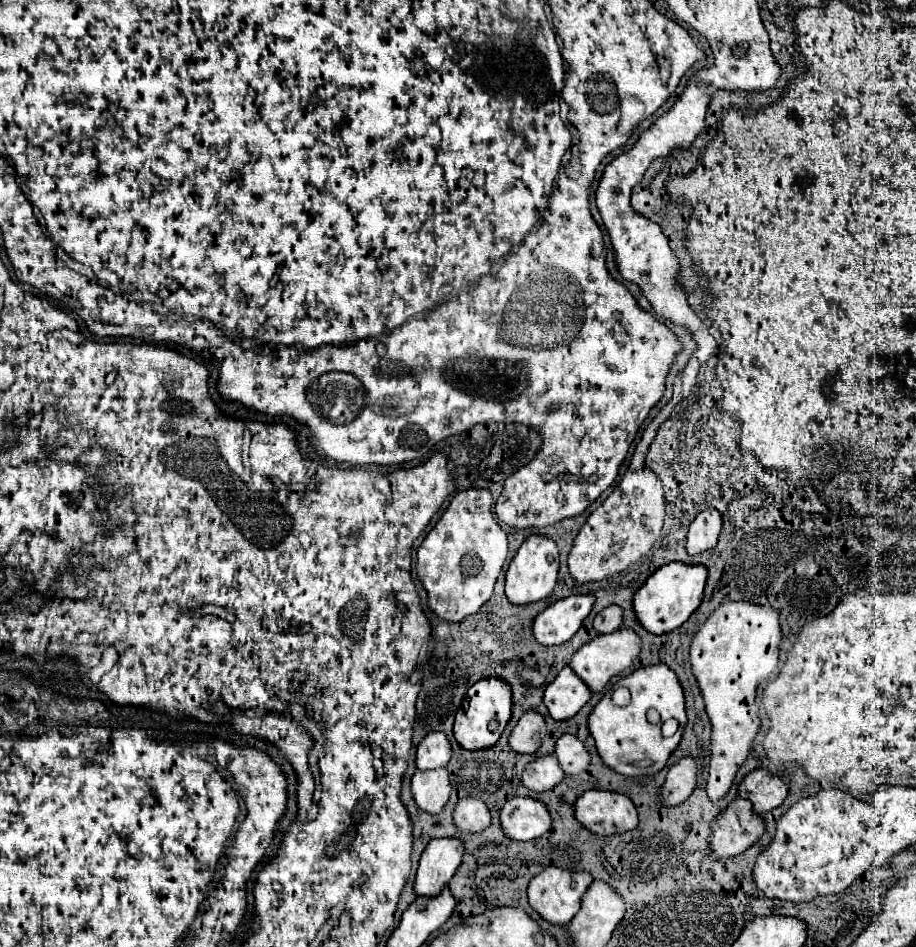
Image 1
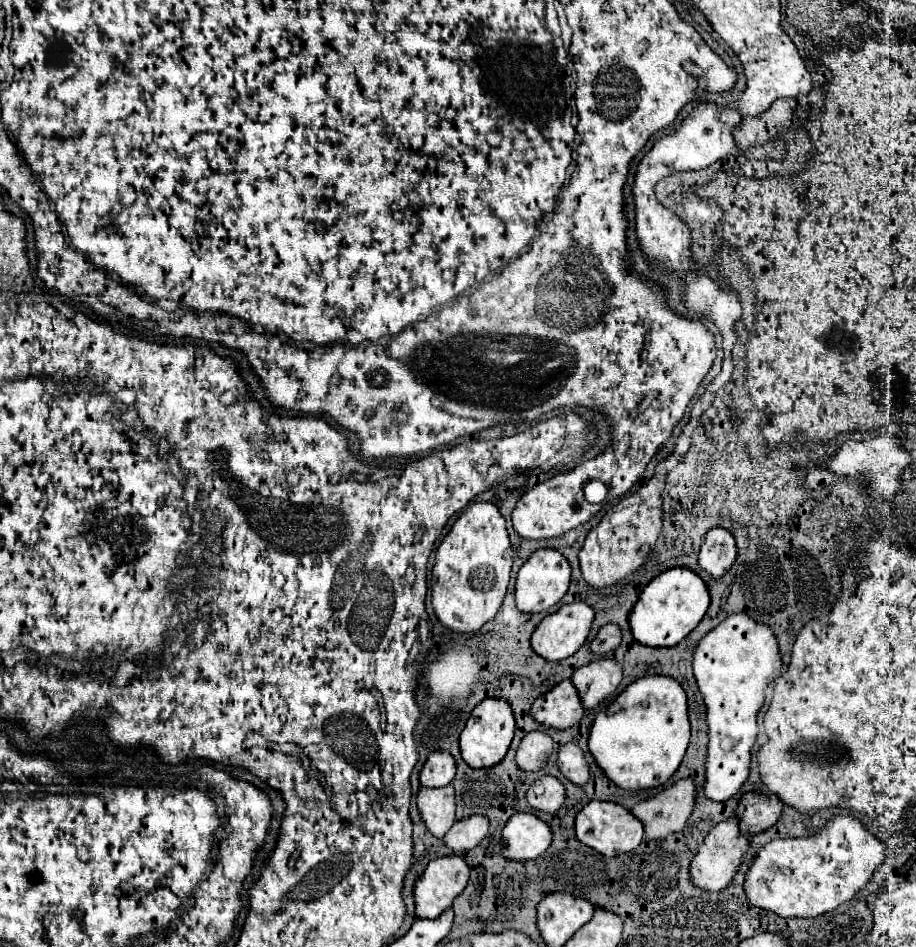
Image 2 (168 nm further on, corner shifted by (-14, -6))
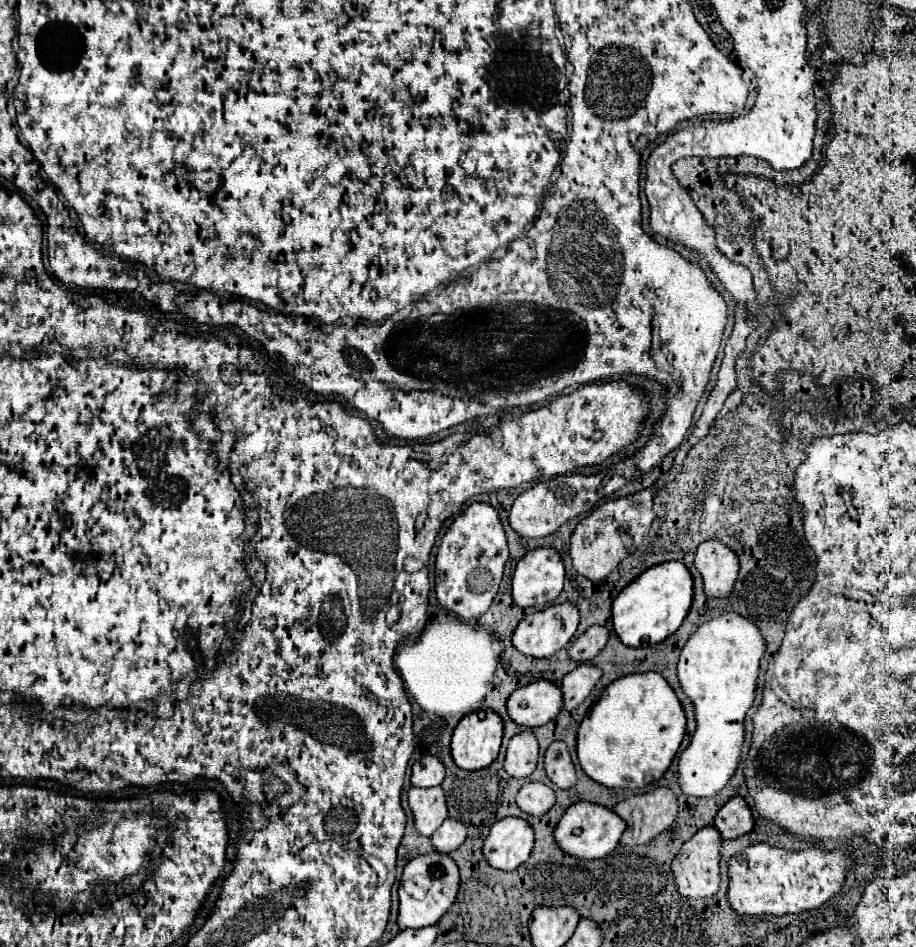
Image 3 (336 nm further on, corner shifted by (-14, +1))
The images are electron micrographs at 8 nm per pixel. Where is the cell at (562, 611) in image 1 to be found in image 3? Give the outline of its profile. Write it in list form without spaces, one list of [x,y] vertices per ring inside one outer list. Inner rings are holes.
[[[552,604],[526,616],[518,624],[512,642],[526,656],[548,658],[572,642],[578,624],[580,612],[576,604]]]

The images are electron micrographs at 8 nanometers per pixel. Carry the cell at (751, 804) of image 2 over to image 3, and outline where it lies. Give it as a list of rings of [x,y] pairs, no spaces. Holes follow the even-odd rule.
[[[734,796],[728,800],[718,816],[714,818],[716,830],[722,834],[722,838],[740,838],[754,830],[754,816],[748,808],[748,802],[742,796]]]

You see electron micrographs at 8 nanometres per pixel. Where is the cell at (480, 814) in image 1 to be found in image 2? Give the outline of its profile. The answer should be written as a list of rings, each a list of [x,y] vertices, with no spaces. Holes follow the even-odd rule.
[[[472,815],[462,821],[456,821],[452,829],[442,837],[446,847],[454,853],[474,849],[488,835],[488,819],[482,815]]]

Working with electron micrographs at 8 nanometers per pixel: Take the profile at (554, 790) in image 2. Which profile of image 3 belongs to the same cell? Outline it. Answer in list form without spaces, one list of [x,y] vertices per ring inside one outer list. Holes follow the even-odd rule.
[[[528,782],[520,788],[516,802],[524,812],[528,812],[532,816],[542,816],[554,806],[556,794],[550,786],[542,784],[542,782]]]

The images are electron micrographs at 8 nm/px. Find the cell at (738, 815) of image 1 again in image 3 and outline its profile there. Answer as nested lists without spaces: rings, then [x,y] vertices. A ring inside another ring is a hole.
[[[704,826],[698,830],[688,842],[684,842],[680,854],[672,860],[674,880],[678,884],[678,892],[682,896],[704,898],[712,896],[720,888],[720,850],[722,850],[722,834],[714,826]]]

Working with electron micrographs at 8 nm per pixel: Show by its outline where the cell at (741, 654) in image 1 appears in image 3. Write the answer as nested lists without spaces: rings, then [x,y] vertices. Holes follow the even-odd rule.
[[[724,612],[718,618],[702,624],[686,642],[682,648],[682,656],[678,660],[678,680],[686,696],[694,702],[696,710],[696,732],[692,736],[692,742],[688,750],[682,752],[678,762],[678,780],[688,796],[716,796],[734,776],[740,756],[742,756],[742,744],[744,744],[744,718],[748,708],[754,702],[756,684],[758,684],[758,670],[760,660],[766,654],[766,642],[750,620],[736,612]]]

